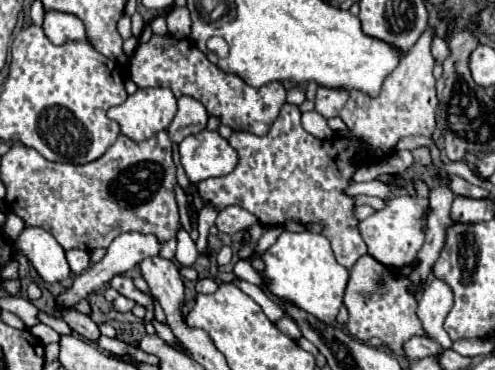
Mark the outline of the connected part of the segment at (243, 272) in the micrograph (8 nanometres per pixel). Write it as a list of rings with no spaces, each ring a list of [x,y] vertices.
[[[238,261],[236,267],[234,267],[234,275],[240,277],[240,279],[244,279],[244,281],[250,281],[254,285],[260,285],[260,277],[252,271],[250,261]]]

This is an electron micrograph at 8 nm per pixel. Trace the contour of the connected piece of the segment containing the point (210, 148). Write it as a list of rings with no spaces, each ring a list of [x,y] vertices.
[[[204,129],[180,143],[180,163],[192,183],[230,173],[236,159],[236,151],[216,131]]]

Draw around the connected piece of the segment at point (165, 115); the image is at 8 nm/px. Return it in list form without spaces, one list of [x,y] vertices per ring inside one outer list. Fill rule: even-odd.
[[[168,87],[138,89],[122,105],[112,107],[108,117],[114,119],[122,133],[132,141],[144,141],[164,131],[176,115],[176,97]]]

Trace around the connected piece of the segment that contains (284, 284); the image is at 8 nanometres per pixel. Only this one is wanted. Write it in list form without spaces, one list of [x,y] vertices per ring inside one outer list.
[[[284,231],[278,241],[262,255],[266,263],[266,277],[270,279],[268,291],[284,301],[292,301],[300,309],[312,313],[316,319],[324,323],[334,323],[338,309],[344,299],[344,289],[348,283],[350,271],[342,267],[332,249],[330,241],[320,235],[320,233],[294,233],[294,231]]]

